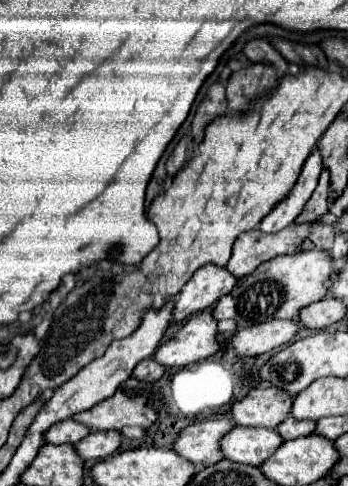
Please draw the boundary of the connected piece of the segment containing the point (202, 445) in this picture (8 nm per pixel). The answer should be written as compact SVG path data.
M228 417L198 421L186 427L178 435L174 443L174 451L186 457L188 461L192 461L196 469L204 469L214 463L220 463L220 459L224 459L220 449L220 439L228 431L232 431L232 427L236 427L236 423Z

